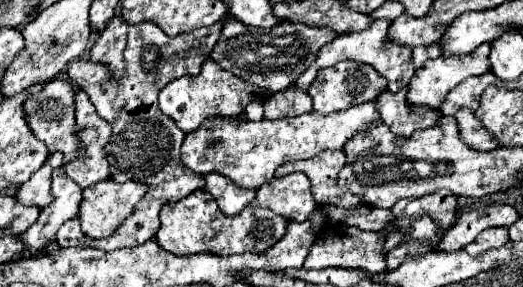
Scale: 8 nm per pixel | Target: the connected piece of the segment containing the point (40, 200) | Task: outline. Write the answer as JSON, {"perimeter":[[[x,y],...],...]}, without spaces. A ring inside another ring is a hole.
{"perimeter":[[[56,152],[56,154],[50,154],[48,156],[48,162],[44,162],[44,166],[32,174],[32,178],[24,184],[20,184],[18,192],[16,192],[16,200],[26,204],[26,206],[46,206],[52,202],[52,194],[50,194],[50,176],[52,176],[52,170],[54,166],[62,164],[62,154]]]}

